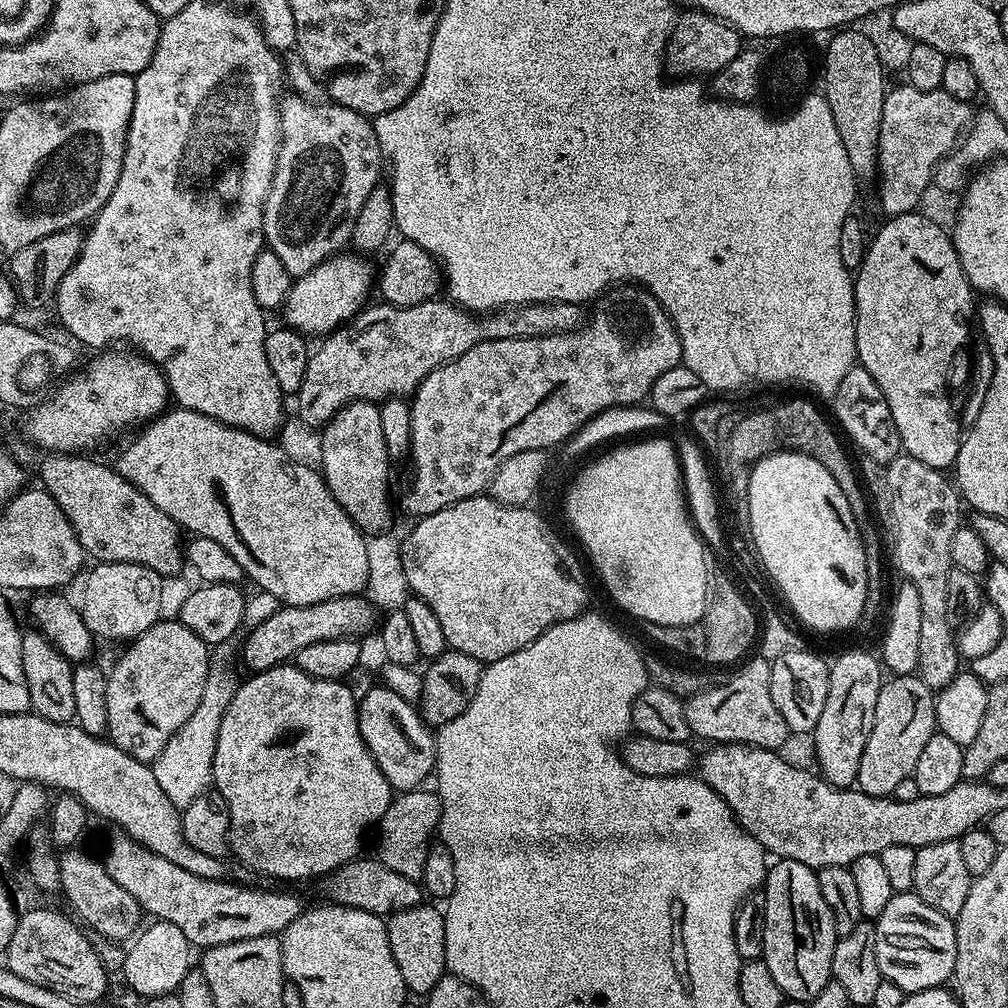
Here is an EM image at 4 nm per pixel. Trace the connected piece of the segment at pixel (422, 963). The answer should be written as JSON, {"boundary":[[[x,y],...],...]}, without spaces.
{"boundary":[[[428,902],[418,906],[395,912],[387,917],[390,950],[394,954],[394,962],[398,962],[398,970],[402,974],[402,982],[409,993],[427,994],[446,974],[446,930],[444,929],[444,913],[439,907]]]}

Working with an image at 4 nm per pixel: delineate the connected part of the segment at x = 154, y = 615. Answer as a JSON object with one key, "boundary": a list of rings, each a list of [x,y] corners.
{"boundary":[[[100,562],[95,567],[88,577],[83,577],[84,604],[82,603],[82,615],[93,637],[131,642],[162,619],[161,595],[165,577],[137,564]]]}

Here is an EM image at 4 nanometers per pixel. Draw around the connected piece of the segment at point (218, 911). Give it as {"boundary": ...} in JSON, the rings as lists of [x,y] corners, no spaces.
{"boundary":[[[119,834],[108,844],[108,849],[102,855],[104,869],[118,882],[124,890],[140,903],[141,909],[148,912],[157,921],[165,920],[173,923],[182,930],[189,943],[197,949],[203,950],[222,946],[226,942],[242,942],[246,938],[259,936],[276,936],[283,933],[294,918],[298,918],[302,911],[300,900],[292,892],[271,892],[268,888],[247,888],[247,883],[233,882],[231,879],[211,880],[198,878],[198,874],[190,874],[190,870],[182,870],[182,866],[174,866],[174,862],[166,862],[149,848],[136,843],[131,836]]]}

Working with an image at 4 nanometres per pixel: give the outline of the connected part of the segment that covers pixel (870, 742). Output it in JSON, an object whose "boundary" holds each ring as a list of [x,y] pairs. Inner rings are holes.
{"boundary":[[[909,674],[906,676],[893,675],[892,681],[881,683],[878,694],[878,706],[874,706],[874,726],[870,730],[870,738],[866,738],[866,750],[862,750],[862,758],[858,766],[856,784],[859,791],[867,796],[891,797],[892,791],[898,787],[898,782],[902,778],[912,775],[918,766],[918,757],[922,754],[922,749],[926,747],[926,742],[936,731],[936,698],[933,689],[922,682],[919,675]]]}

